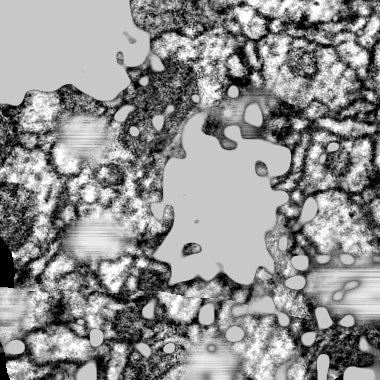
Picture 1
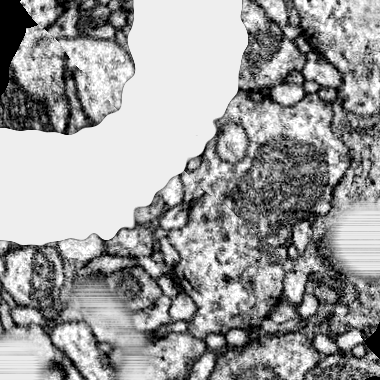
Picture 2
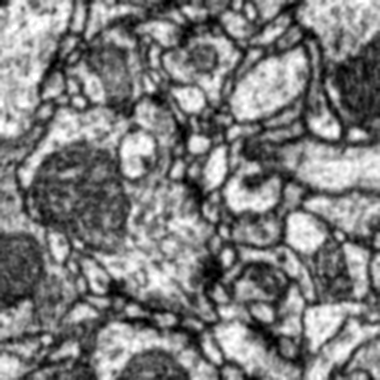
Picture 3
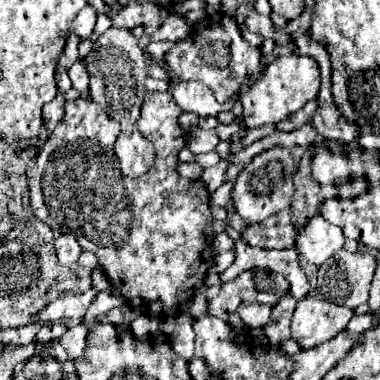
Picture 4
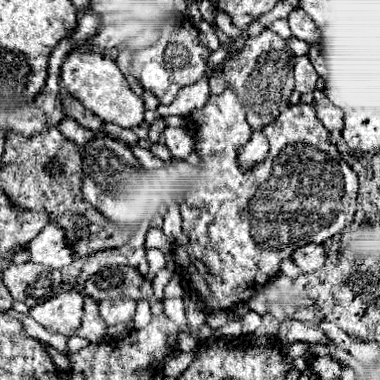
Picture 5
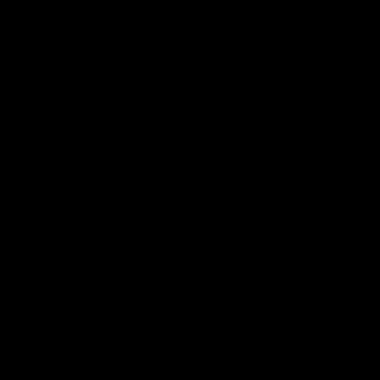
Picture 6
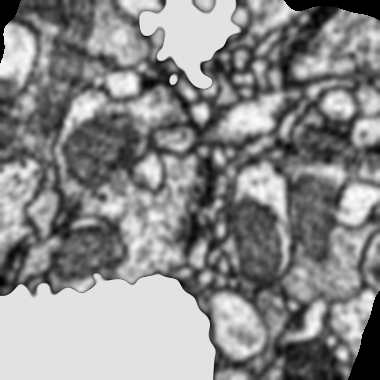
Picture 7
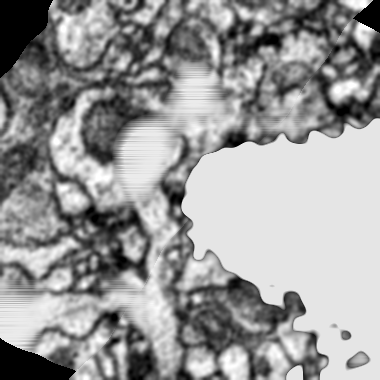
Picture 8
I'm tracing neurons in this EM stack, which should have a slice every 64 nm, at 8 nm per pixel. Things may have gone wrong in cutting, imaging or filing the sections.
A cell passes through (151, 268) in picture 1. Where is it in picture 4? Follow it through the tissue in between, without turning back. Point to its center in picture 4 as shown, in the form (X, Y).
(265, 287)

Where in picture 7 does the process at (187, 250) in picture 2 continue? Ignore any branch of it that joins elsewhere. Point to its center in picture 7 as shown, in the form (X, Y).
(96, 141)

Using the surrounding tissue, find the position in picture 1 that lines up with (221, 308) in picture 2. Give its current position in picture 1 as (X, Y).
(98, 214)

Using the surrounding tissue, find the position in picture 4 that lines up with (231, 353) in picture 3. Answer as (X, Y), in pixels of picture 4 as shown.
(203, 354)

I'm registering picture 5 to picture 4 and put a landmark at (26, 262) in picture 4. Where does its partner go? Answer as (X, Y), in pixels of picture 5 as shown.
(354, 267)

